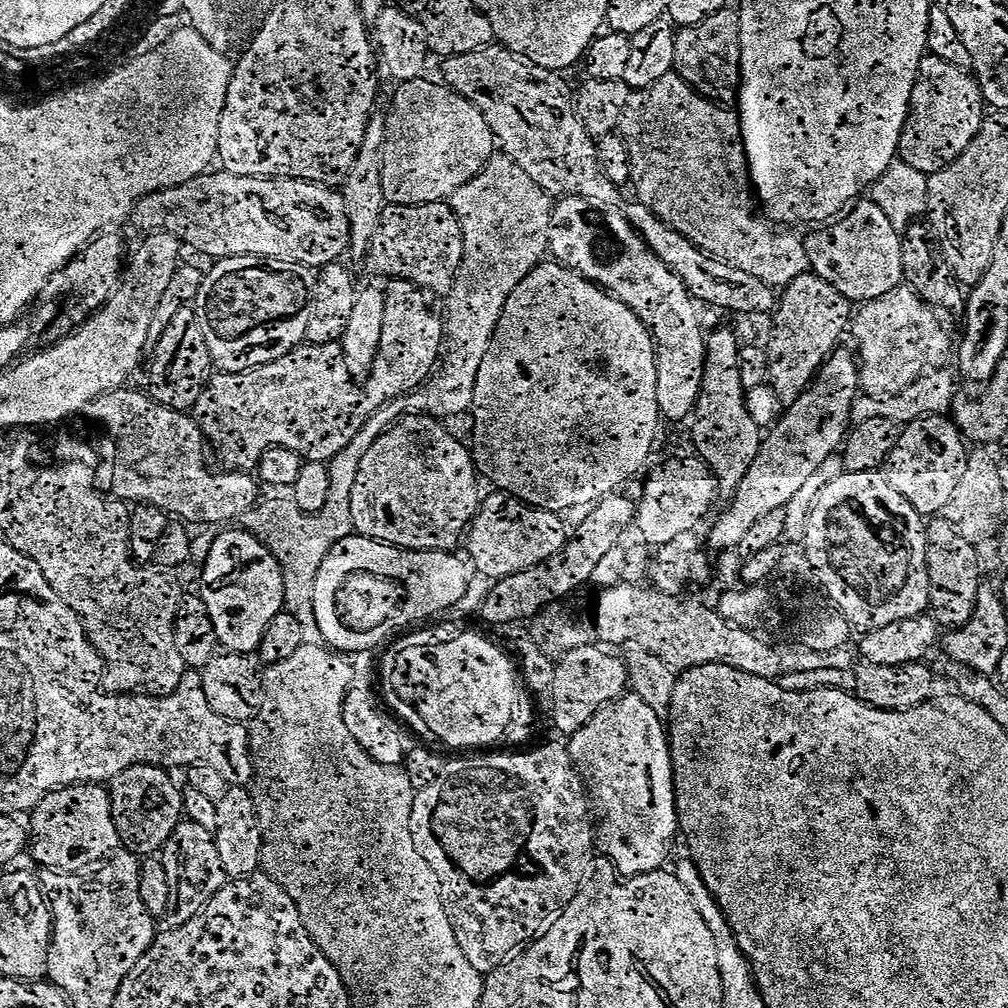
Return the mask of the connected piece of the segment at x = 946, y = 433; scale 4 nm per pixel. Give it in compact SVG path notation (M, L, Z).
M929 414L911 421L901 431L898 446L890 457L892 485L902 494L902 498L906 498L906 502L910 502L910 506L914 506L921 517L935 517L950 506L964 477L969 455L969 445L960 435L960 429L950 422L947 415Z

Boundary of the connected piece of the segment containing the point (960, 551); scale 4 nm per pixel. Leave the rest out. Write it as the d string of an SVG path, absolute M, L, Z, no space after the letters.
M936 518L927 525L928 530L928 573L932 579L933 591L930 597L930 612L940 623L941 629L955 630L966 626L976 610L976 603L980 597L982 581L980 568L976 565L976 548L973 541L966 539L957 528L952 527L947 519Z

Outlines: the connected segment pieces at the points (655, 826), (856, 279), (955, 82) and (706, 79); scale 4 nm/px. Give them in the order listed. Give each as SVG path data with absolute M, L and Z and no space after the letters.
M628 694L623 698L616 701L615 704L607 707L604 711L599 712L592 721L586 725L582 730L578 730L567 741L566 747L570 755L572 755L572 761L576 763L576 768L579 770L581 776L584 778L585 784L588 786L588 790L591 799L594 801L595 807L598 809L598 816L604 819L604 825L599 825L598 828L598 840L602 845L602 852L612 859L612 864L617 868L621 877L627 878L630 876L641 876L647 872L658 872L665 867L664 864L668 860L668 855L672 852L672 843L675 842L676 836L678 840L678 829L680 828L680 813L678 811L678 772L674 767L674 748L668 745L668 732L664 729L661 713L655 712L651 709L650 705L638 695Z
M861 199L847 214L817 232L820 233L816 236L816 248L814 244L810 252L811 271L830 282L830 286L851 300L853 305L869 304L872 300L897 291L905 283L905 237L901 229L890 222L886 210L882 210L882 206L872 199Z
M925 55L912 95L910 130L900 139L899 159L919 172L942 171L976 141L986 119L984 108L986 101L980 81L969 69L950 66L950 62L942 62L942 58Z
M731 7L706 18L701 24L681 27L676 34L676 67L691 88L709 98L724 98L727 92L735 93L742 83L742 30L740 13Z

